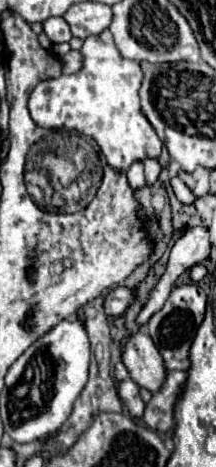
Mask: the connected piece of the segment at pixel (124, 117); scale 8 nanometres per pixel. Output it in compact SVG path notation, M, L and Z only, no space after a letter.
M109 31L85 39L81 55L83 67L77 73L41 81L33 89L29 95L29 113L33 121L45 129L65 127L91 135L99 143L107 163L117 173L127 173L135 161L159 159L163 141L157 137L141 109L139 87L143 81L143 69L139 63L121 57Z

